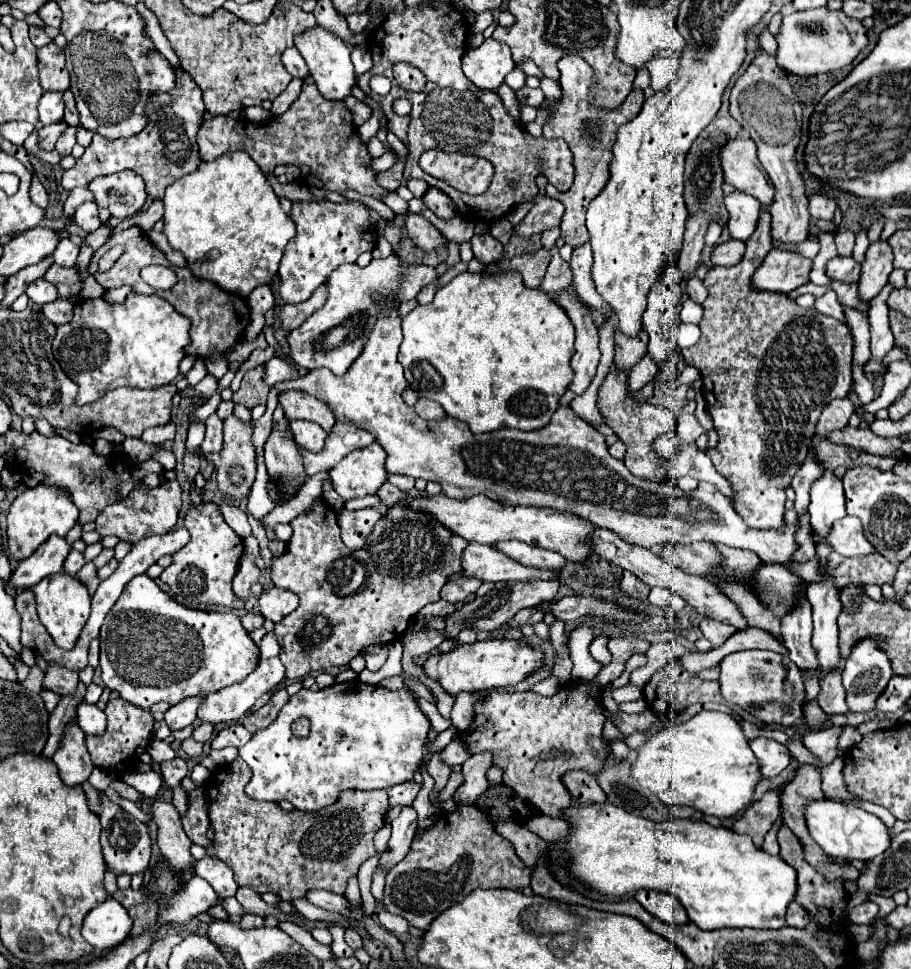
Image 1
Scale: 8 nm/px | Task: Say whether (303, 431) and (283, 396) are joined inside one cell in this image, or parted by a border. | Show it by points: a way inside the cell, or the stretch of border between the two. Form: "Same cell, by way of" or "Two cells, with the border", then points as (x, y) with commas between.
Two cells, with the border (289, 420), (316, 422), (328, 433)

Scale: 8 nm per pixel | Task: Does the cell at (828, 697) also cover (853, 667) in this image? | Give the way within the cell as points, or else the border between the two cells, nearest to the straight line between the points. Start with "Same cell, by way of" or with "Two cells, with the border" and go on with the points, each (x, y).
Two cells, with the border (843, 661), (844, 668), (841, 676), (844, 689), (846, 690), (846, 701), (848, 702), (849, 712)

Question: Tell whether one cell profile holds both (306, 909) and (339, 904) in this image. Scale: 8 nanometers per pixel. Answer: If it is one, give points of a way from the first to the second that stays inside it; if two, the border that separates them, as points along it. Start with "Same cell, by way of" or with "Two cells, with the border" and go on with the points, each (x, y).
Two cells, with the border (305, 897), (310, 903), (312, 903), (312, 905), (328, 910), (330, 912), (340, 913), (343, 916), (346, 916), (348, 919)

